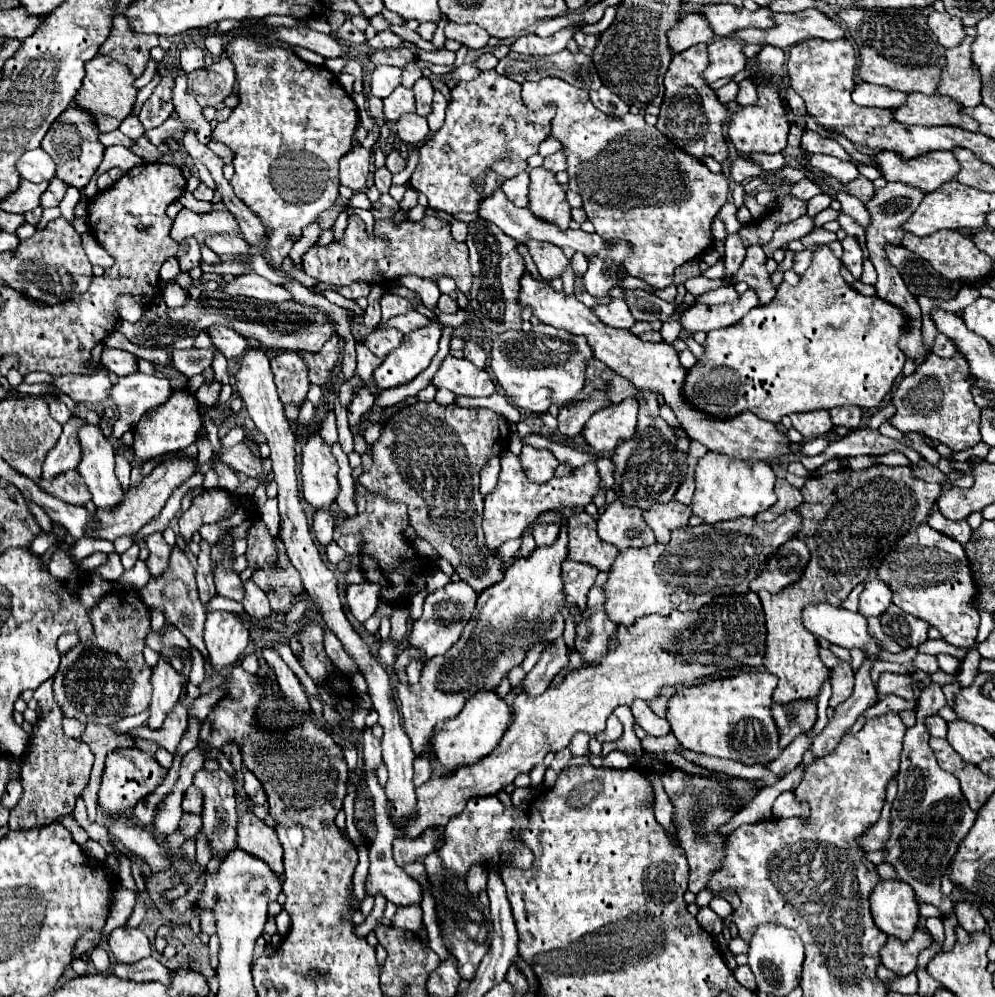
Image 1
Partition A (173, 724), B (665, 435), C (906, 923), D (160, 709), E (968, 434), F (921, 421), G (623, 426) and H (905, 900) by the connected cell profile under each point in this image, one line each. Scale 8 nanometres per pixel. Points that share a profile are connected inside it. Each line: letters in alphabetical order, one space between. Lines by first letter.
A
B
C H
D
E F
G

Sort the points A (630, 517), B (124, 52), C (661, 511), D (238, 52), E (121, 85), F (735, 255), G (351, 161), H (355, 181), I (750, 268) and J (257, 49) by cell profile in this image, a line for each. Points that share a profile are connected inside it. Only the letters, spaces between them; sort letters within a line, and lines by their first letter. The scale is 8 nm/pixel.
A
B
C
D J
E
F
G H
I

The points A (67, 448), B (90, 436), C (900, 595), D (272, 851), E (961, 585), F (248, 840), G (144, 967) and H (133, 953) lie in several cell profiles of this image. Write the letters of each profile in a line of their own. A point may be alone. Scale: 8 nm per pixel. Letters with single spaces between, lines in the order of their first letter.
A
B
C E
D F
G
H

